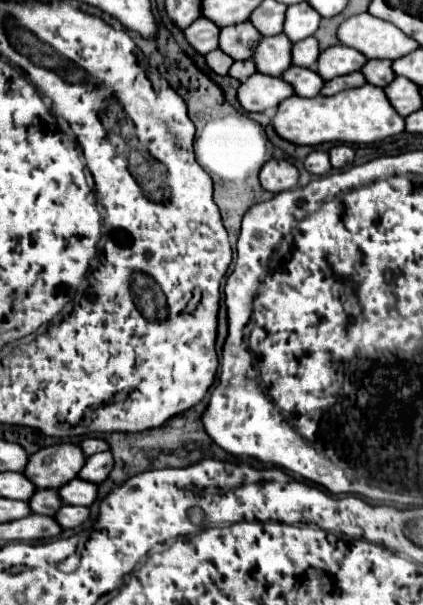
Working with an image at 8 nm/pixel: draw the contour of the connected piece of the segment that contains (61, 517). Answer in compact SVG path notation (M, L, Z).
M64 505L62 509L58 509L56 513L56 521L60 525L64 525L64 529L72 529L82 525L86 519L90 517L90 509L88 507L74 507L74 505Z

